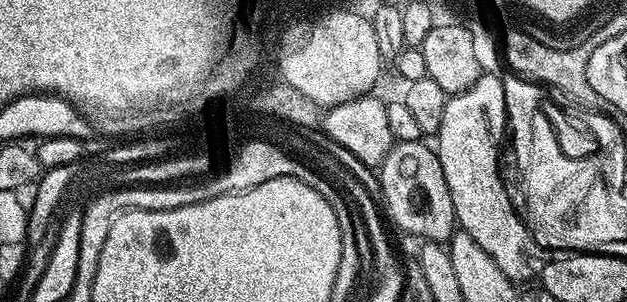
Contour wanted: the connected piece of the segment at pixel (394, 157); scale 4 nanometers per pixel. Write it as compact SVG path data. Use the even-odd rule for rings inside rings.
M396 142L377 169L380 188L383 191L382 207L403 232L420 236L420 241L443 244L450 241L457 231L453 194L449 194L449 182L445 182L445 170L441 170L438 151L430 143Z

